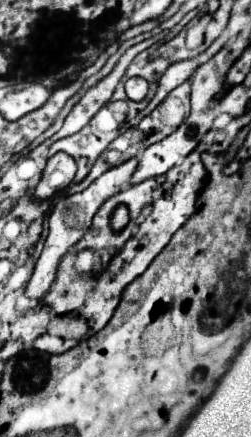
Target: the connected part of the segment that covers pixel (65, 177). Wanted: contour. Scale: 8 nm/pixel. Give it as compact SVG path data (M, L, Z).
M64 152L54 154L48 160L48 164L42 172L42 178L34 190L34 200L48 200L58 190L64 190L72 182L74 172L76 172L76 164L74 164L72 156L66 156Z

